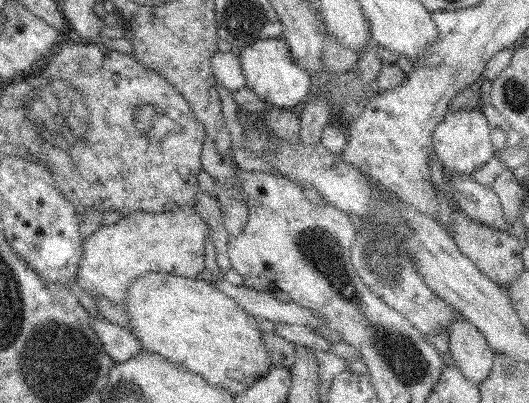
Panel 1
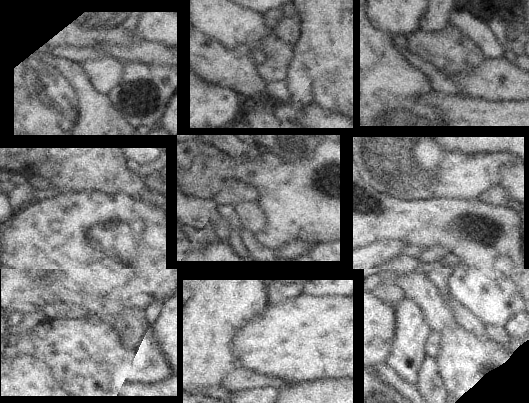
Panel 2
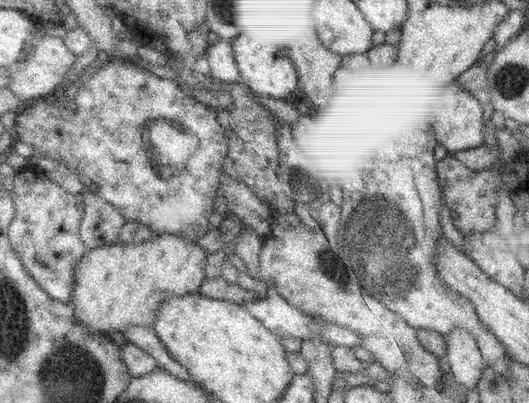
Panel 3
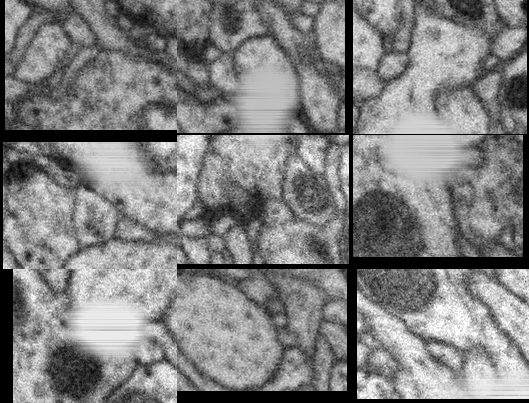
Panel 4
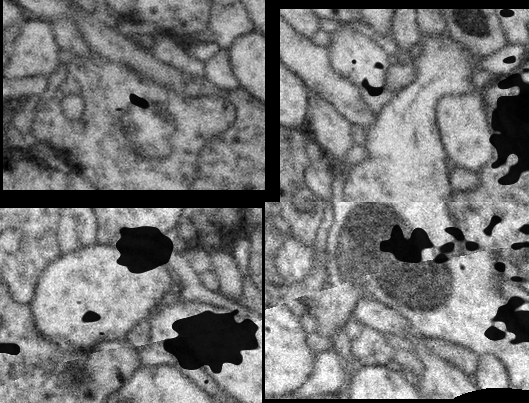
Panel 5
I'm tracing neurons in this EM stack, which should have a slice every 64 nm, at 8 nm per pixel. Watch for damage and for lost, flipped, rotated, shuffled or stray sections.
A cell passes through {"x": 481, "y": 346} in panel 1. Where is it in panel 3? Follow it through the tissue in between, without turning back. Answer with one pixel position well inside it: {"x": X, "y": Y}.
{"x": 467, "y": 365}

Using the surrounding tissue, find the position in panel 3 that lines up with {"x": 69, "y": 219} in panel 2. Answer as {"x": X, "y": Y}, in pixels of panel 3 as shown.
{"x": 141, "y": 96}

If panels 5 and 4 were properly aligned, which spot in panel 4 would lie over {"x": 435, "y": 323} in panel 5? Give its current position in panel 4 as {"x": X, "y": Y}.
{"x": 424, "y": 328}

